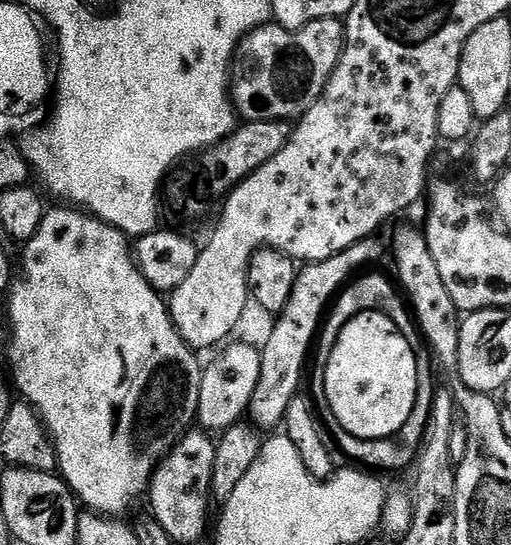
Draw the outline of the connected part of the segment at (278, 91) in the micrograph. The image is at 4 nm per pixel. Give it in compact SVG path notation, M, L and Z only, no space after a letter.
M332 18L308 22L308 26L295 32L284 30L273 22L267 22L255 32L249 32L238 43L230 69L230 99L235 113L246 122L297 121L326 89L326 83L340 62L345 42L343 21Z

